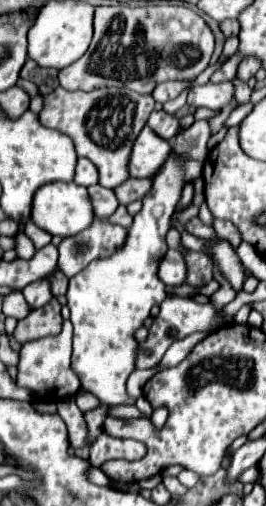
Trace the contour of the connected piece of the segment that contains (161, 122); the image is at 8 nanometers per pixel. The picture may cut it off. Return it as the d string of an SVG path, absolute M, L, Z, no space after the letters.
M152 111L150 119L148 119L148 127L162 139L172 139L178 131L178 119L174 115L168 115L164 111Z

